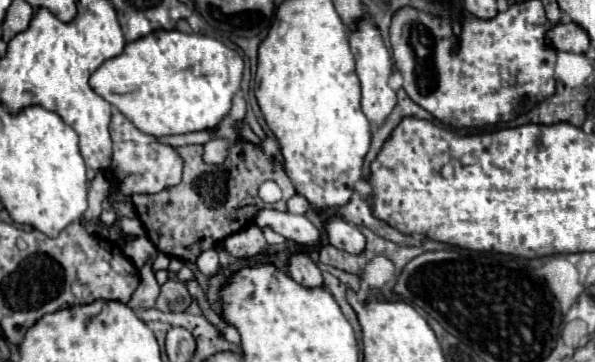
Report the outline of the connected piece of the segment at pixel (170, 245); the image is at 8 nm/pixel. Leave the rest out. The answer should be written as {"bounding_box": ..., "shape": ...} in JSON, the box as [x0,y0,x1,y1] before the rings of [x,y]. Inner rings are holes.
{"bounding_box":[132,141,296,263],"shape":[[[240,141],[236,147],[232,147],[232,151],[228,153],[228,159],[224,165],[206,165],[202,161],[202,145],[186,145],[186,147],[178,147],[182,159],[184,159],[184,179],[180,185],[170,187],[168,191],[160,191],[156,195],[132,195],[132,205],[136,209],[138,219],[142,221],[148,239],[156,245],[158,251],[170,255],[170,257],[178,257],[186,263],[194,263],[196,257],[206,251],[206,249],[214,249],[218,243],[222,243],[228,235],[240,231],[242,227],[250,225],[254,221],[254,215],[264,209],[278,209],[278,211],[286,211],[286,201],[296,193],[294,185],[290,183],[290,179],[286,177],[282,165],[276,161],[272,163],[268,159],[268,155],[264,153],[262,147],[256,147],[248,141]],[[264,181],[274,181],[280,185],[282,189],[282,199],[274,205],[264,203],[258,197],[258,187]]]}

